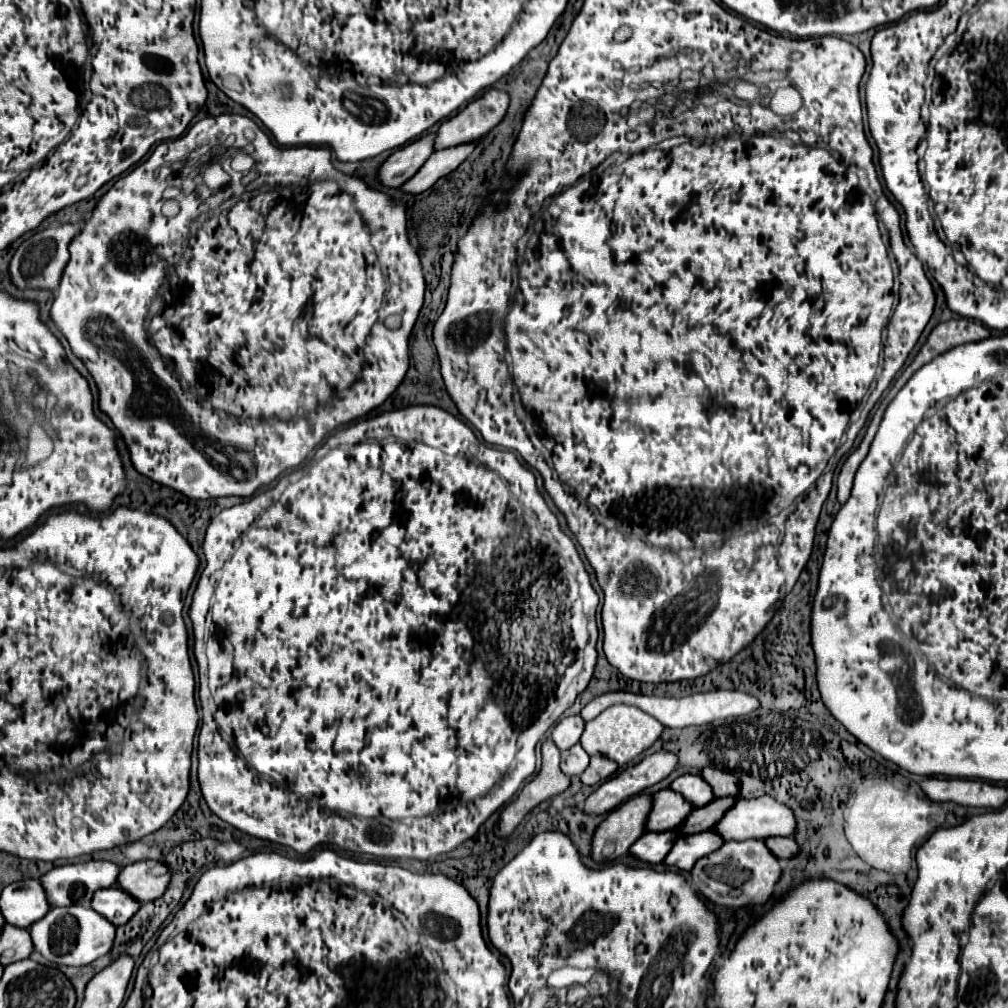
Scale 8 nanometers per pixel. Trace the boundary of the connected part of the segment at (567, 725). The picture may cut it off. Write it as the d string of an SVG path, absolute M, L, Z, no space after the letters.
M575 715L575 717L565 717L565 719L561 719L561 721L555 725L551 737L553 737L555 745L557 745L561 751L565 751L565 749L573 747L575 743L579 743L579 737L581 737L581 733L583 733L583 727L585 727L585 721L583 721L579 715Z

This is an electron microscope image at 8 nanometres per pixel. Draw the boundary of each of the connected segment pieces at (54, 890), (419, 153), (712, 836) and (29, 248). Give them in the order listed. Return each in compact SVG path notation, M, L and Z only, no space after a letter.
M85 861L77 865L61 865L45 873L39 881L51 907L89 905L97 889L113 887L119 867L111 861Z
M427 133L415 139L413 143L391 153L389 159L377 169L377 175L375 175L377 183L387 189L403 185L403 181L413 177L417 169L425 163L425 159L433 153L433 139L435 139L435 133Z
M703 831L687 837L679 837L673 845L673 849L665 857L665 867L679 869L679 871L691 871L695 861L703 855L713 853L723 845L721 837L715 831Z
M63 223L59 227L47 227L47 229L41 229L37 233L33 233L29 239L25 239L13 259L11 259L11 265L9 265L9 273L13 277L13 283L21 289L29 289L29 287L35 287L35 289L51 289L55 291L59 287L59 277L63 275L63 269L69 261L69 243L79 235L79 227L73 225L73 223Z

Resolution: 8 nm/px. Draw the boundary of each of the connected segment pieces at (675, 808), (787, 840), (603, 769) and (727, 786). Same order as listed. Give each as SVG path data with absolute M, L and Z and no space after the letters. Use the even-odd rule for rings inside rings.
M663 789L657 791L651 799L651 813L647 817L647 831L671 831L675 827L679 827L687 813L693 807L675 791L671 789Z
M769 837L765 841L765 845L775 857L787 859L787 857L797 855L797 843L791 837Z
M601 755L591 757L589 767L581 775L581 783L583 785L597 785L597 783L605 781L607 777L611 777L617 771L617 767L619 765L607 757L601 757Z
M705 767L701 771L701 777L711 785L713 795L719 797L737 797L739 795L739 783L735 781L735 777L731 777L725 771L713 769L713 767Z

